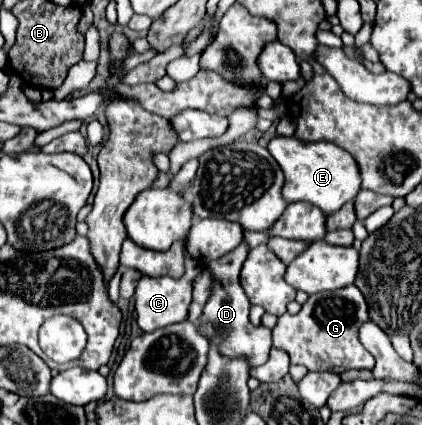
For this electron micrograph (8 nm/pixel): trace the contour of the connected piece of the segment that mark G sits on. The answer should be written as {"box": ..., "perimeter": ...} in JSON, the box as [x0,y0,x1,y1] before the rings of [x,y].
{"box":[273,284,375,374],"perimeter":[[[353,284],[335,292],[317,292],[309,296],[309,300],[301,306],[299,314],[291,316],[285,312],[283,316],[279,316],[279,322],[273,328],[273,346],[285,350],[291,356],[291,364],[303,364],[313,372],[343,374],[347,370],[373,368],[375,358],[359,342],[359,324],[363,324],[363,320],[371,320],[367,312],[367,302],[363,300],[363,294],[359,292],[359,288],[355,288]]]}

